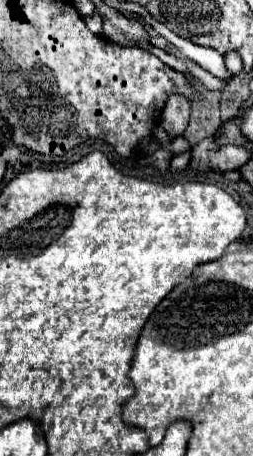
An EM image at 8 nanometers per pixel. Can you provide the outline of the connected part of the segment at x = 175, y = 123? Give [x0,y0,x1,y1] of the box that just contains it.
[160,95,190,135]

